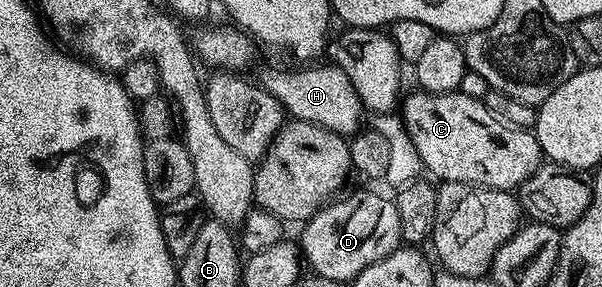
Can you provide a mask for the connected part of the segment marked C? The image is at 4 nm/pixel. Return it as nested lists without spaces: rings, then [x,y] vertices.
[[[459,90],[416,91],[404,97],[399,115],[430,177],[438,176],[438,181],[450,184],[517,190],[541,167],[543,153],[536,135],[528,128],[514,128],[500,120],[484,100],[476,100]]]

